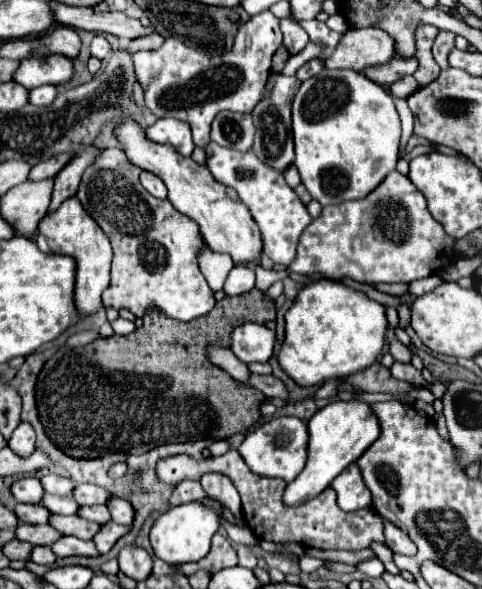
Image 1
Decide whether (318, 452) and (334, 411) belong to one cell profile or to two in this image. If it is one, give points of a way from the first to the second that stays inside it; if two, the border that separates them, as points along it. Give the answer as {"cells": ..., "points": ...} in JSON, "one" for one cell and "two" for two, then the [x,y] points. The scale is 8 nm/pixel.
{"cells":"one","points":[[323,454]]}

